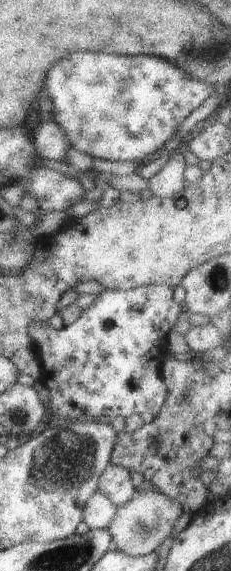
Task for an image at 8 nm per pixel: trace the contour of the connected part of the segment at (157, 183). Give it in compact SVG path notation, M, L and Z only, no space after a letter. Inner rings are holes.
M183 148L171 153L163 169L149 180L149 190L154 197L173 197L185 187L185 157Z

